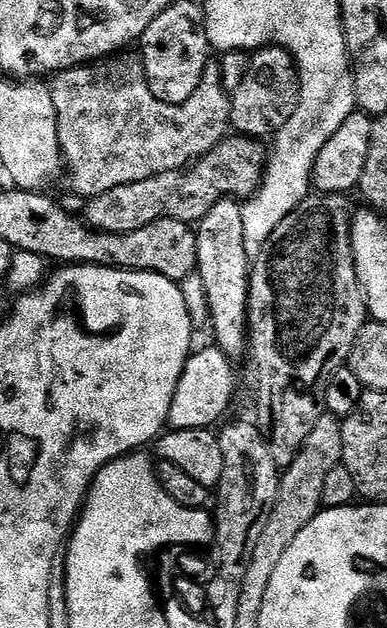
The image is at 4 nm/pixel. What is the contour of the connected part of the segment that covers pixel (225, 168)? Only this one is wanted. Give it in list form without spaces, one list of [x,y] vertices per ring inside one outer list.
[[[224,138],[213,150],[198,157],[186,170],[160,172],[147,180],[113,186],[99,196],[92,196],[86,201],[87,216],[96,229],[109,232],[132,232],[143,224],[156,219],[155,204],[171,204],[174,200],[200,200],[203,206],[210,206],[224,199],[232,188],[239,198],[255,195],[263,183],[263,174],[269,159],[268,149],[262,148],[255,138]]]

